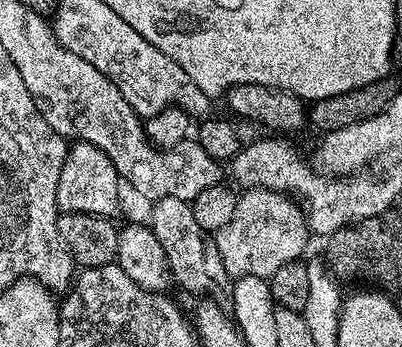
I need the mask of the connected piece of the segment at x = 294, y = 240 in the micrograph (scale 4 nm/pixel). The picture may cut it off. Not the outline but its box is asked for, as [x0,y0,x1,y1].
[215,188,311,280]

